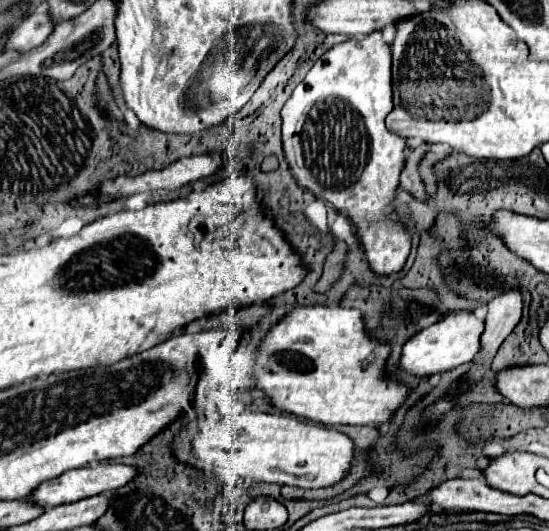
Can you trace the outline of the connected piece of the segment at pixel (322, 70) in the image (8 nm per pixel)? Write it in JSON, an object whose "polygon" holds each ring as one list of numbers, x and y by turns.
{"polygon":[[375,31,367,37,353,37,353,39,347,39,339,45,335,45,333,49,329,49,313,67,311,71,307,73,307,77,303,79,303,83,299,83,293,91,293,95,289,97,289,101,283,105,281,109,281,143,283,143,283,153,285,153,285,159,289,163,289,169,297,181,299,187,303,187,305,191,309,191,311,195,315,197,323,197,333,209,337,211,343,211,351,225,355,227,355,235,359,237,361,241,361,247,365,251,365,259,369,263,369,269,379,275,379,277,385,277,385,275,393,275,393,273,399,273,409,257,409,251,411,251,411,235,407,231,407,227,403,225,403,221,399,219,397,215,397,209,395,209,395,195,397,195,397,189,399,189,399,177,401,177,401,171,405,167,405,147,407,147,407,139,401,137,401,135,395,135,391,131,387,131,385,127,385,117,393,111,393,87,391,87,391,51,389,47,385,45,385,41,381,39,381,33]]}

